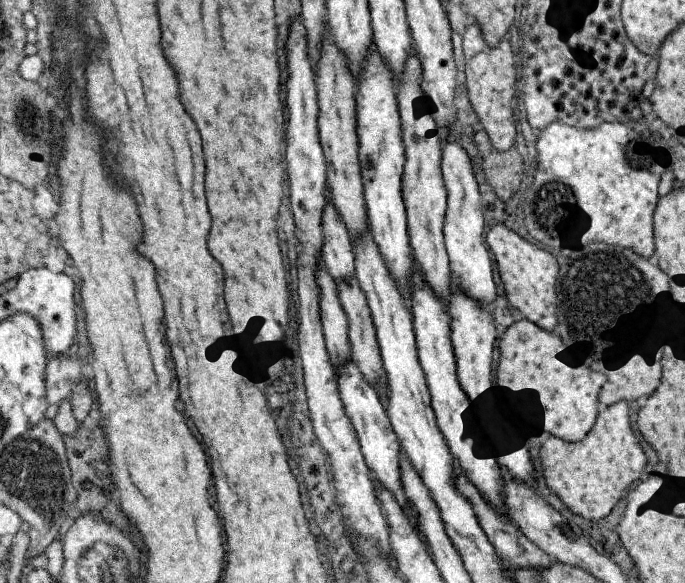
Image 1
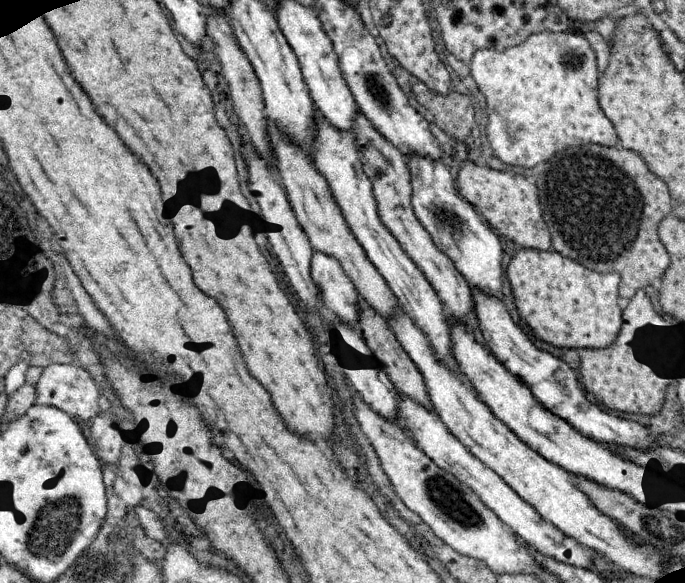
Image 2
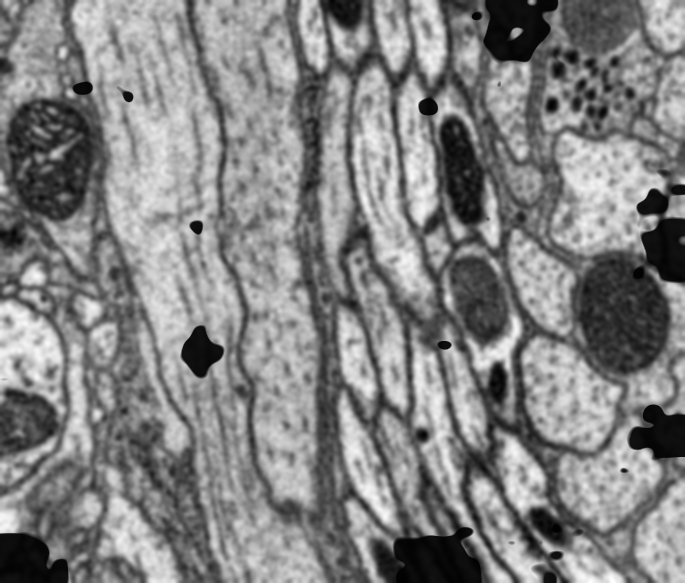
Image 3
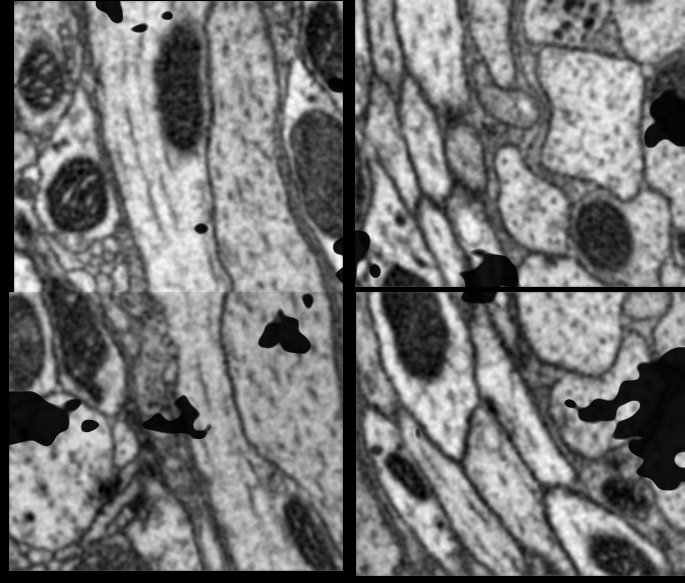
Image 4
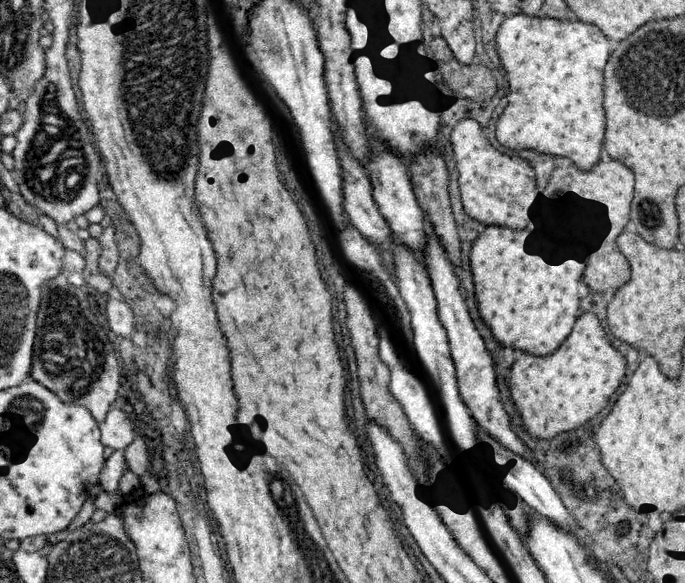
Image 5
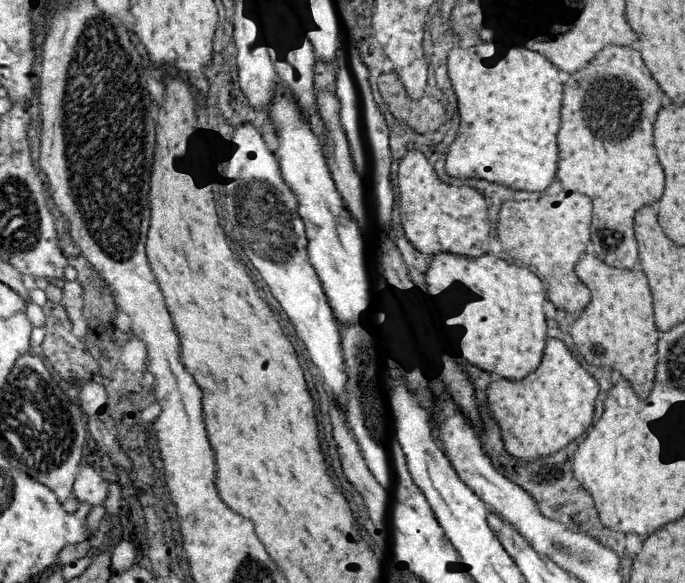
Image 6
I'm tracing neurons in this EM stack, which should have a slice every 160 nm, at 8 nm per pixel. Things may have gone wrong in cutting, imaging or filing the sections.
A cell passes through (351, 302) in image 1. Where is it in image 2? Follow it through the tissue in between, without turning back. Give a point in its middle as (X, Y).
(382, 344)

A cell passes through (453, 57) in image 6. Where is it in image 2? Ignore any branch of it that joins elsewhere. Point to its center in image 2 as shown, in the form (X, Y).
(541, 97)

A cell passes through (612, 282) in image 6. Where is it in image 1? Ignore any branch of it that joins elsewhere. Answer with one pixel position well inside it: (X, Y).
(682, 419)

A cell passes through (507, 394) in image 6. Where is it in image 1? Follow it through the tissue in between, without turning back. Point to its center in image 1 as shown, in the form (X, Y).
(589, 476)

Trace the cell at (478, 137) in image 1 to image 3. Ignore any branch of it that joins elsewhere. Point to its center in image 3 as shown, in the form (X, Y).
(524, 183)

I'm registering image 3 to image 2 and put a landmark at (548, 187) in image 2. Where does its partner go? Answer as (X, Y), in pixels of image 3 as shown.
(588, 296)

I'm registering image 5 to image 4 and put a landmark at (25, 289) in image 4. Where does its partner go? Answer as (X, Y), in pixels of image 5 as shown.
(4, 267)

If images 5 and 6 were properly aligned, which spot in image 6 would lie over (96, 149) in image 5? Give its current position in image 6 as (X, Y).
(52, 215)

